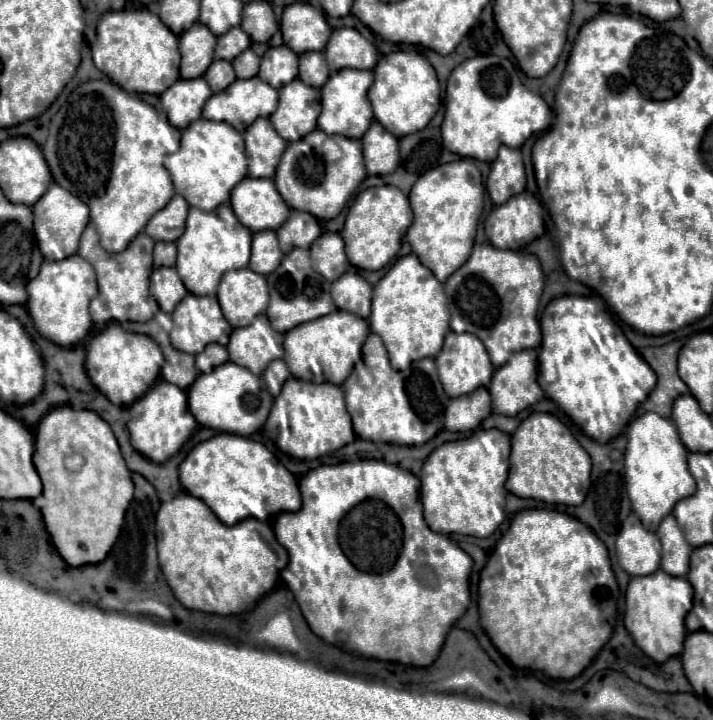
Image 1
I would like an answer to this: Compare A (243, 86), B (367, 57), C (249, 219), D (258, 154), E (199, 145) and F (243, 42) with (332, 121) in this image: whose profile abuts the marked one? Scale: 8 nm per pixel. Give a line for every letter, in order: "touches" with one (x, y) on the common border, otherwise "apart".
A: apart
B: touches (352, 68)
C: apart
D: apart
E: apart
F: apart

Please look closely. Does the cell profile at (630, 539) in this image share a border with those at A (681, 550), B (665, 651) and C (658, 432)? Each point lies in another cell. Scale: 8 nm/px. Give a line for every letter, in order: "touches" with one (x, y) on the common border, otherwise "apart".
A: touches (661, 548)
B: touches (645, 574)
C: touches (642, 523)

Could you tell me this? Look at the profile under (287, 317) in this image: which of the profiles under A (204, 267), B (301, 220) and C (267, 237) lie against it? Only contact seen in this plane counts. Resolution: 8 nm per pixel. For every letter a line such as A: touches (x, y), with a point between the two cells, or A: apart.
A: apart
B: touches (293, 249)
C: touches (277, 267)

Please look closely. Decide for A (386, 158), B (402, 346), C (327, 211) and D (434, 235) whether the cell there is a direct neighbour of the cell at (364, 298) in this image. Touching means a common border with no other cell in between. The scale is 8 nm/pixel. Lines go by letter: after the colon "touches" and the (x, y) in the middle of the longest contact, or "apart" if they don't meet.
A: apart
B: touches (370, 304)
C: apart
D: apart

